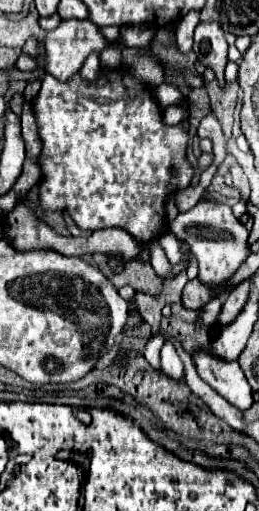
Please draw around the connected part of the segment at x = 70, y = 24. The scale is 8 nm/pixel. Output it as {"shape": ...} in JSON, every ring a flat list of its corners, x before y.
{"shape":[[61,21,45,39,45,69,59,81,71,79,93,51,103,51,111,43,91,21]]}

